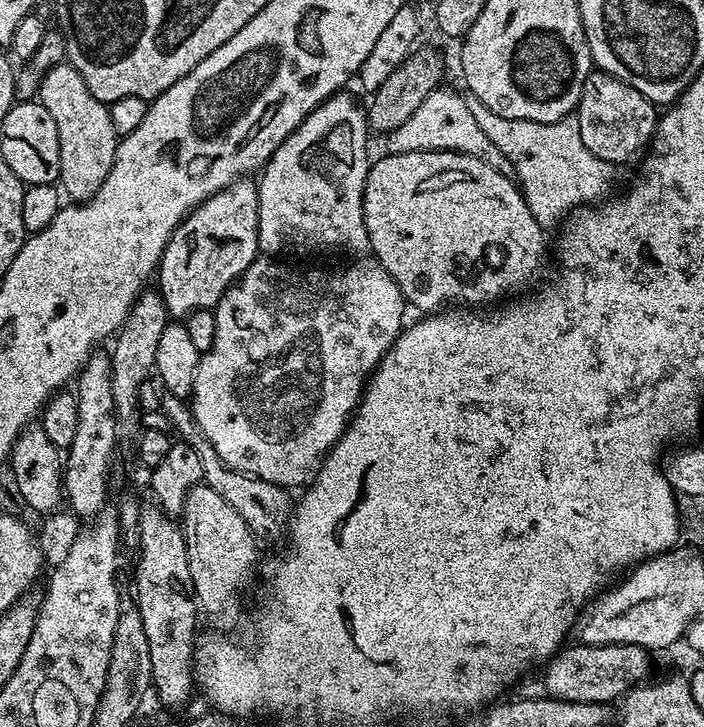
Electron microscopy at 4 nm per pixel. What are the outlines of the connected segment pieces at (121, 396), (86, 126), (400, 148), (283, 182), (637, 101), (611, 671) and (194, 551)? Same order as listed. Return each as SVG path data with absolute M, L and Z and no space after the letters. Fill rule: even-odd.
M145 290L136 299L136 304L128 311L126 322L121 326L114 337L110 348L112 358L112 377L110 386L114 390L114 406L116 419L121 425L132 424L138 415L137 404L142 384L150 379L156 371L156 355L158 354L158 341L162 338L162 330L170 323L168 308L159 291Z
M61 62L45 72L38 81L38 99L54 118L58 126L58 158L60 159L59 187L72 202L89 200L106 182L110 166L114 166L118 137L114 122L110 122L109 105L90 94L82 74L74 66ZM69 196L69 197L68 197Z
M439 89L436 98L430 98L423 103L420 110L409 120L408 126L395 128L387 135L387 153L410 153L415 151L454 151L469 153L472 157L482 158L487 165L492 166L500 173L511 175L512 166L500 149L486 137L481 128L478 127L470 109L464 103L462 95L455 95ZM438 98L438 100L436 100Z
M344 95L329 96L327 100L321 102L284 139L282 146L278 146L278 150L274 150L271 160L264 165L259 173L256 193L258 194L258 246L261 253L280 254L276 252L284 252L287 248L333 248L336 252L360 252L356 254L364 254L369 251L368 227L364 221L364 185L367 181L368 169L370 167L370 159L368 160L368 136L370 137L370 129L365 109L361 105L359 108L350 97Z
M593 70L582 86L580 101L574 113L582 132L582 141L599 159L613 166L639 161L642 153L652 142L658 119L657 105L651 104L645 96L638 94L634 86L614 78L610 74Z
M573 644L573 648L568 646L557 652L543 669L542 681L547 695L553 700L594 702L608 706L611 700L619 701L641 682L649 679L648 671L652 668L649 649L629 644Z
M203 482L195 484L183 500L180 525L186 542L189 559L190 578L194 582L196 602L199 611L213 624L216 630L232 630L240 620L244 600L240 595L252 584L252 575L257 575L256 544L250 526L242 522L242 517L226 498L221 498L215 490Z

